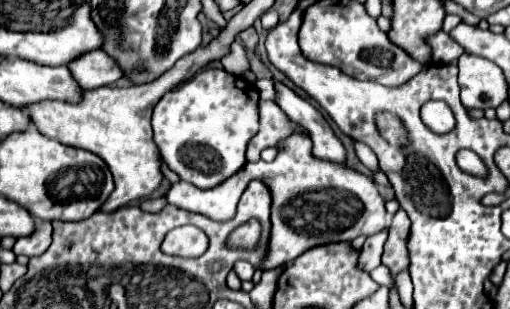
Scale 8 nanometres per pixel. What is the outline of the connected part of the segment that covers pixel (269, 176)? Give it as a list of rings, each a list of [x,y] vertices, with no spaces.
[[[294,132],[280,140],[276,148],[278,154],[272,162],[260,160],[247,163],[254,164],[248,166],[248,176],[256,174],[252,180],[262,180],[272,196],[272,228],[262,270],[284,266],[314,246],[350,242],[358,236],[372,236],[386,226],[384,200],[378,194],[372,178],[366,178],[348,166],[336,166],[336,162],[312,158],[312,142],[302,132]]]

